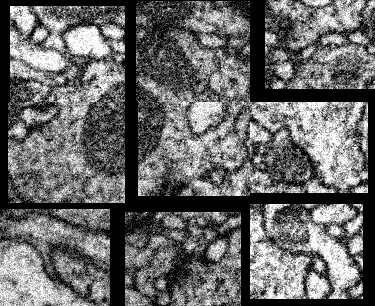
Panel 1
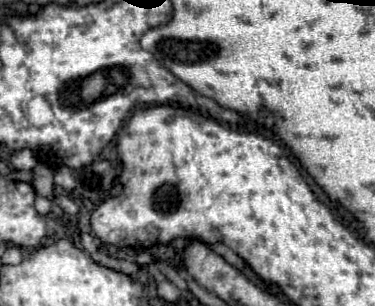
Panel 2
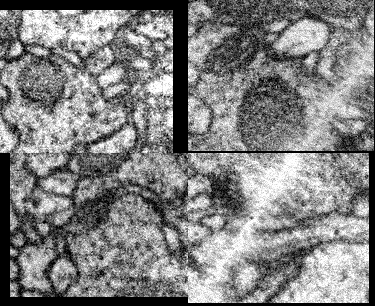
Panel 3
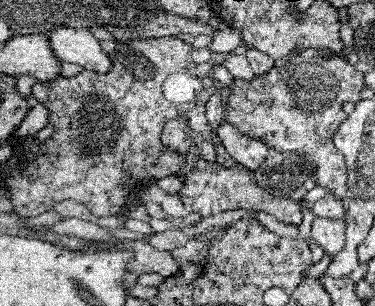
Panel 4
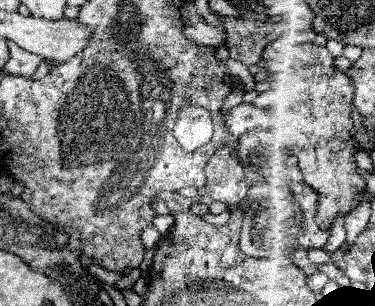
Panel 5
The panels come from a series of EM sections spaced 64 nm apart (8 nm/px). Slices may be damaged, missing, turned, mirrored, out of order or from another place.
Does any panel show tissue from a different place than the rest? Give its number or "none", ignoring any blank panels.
2

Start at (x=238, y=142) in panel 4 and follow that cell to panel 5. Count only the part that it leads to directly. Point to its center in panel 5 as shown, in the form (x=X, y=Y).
(x=244, y=118)

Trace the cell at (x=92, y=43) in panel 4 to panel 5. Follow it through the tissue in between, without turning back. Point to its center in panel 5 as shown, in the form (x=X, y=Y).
(x=45, y=1)

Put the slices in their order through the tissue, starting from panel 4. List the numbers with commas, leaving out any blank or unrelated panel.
4, 3, 1, 5

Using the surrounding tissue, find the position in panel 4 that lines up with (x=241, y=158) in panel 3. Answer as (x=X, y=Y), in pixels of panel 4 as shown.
(x=120, y=168)

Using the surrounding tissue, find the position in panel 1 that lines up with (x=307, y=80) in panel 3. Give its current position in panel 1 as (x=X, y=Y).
(x=90, y=89)

